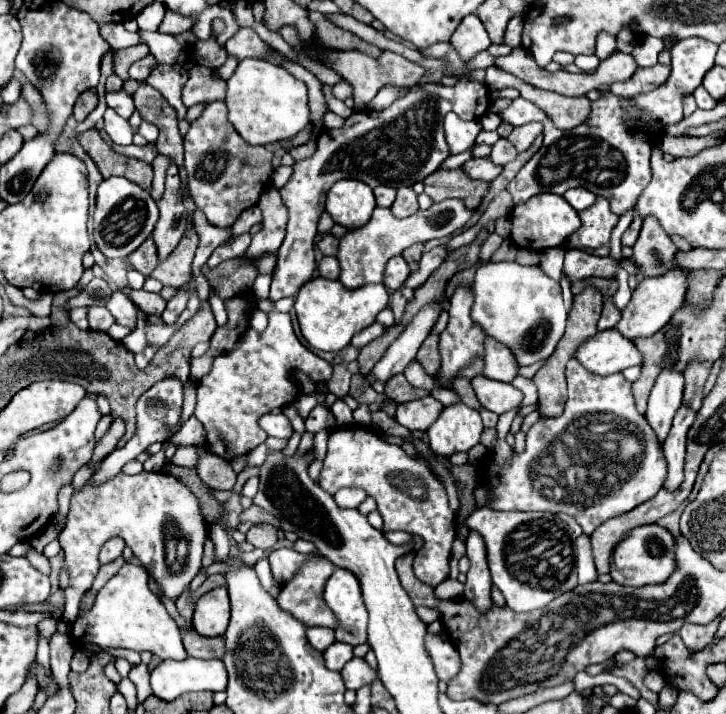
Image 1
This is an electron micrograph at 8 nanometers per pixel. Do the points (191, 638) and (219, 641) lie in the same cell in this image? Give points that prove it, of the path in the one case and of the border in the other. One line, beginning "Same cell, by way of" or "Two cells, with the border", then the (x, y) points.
Same cell, by way of (218, 642)

